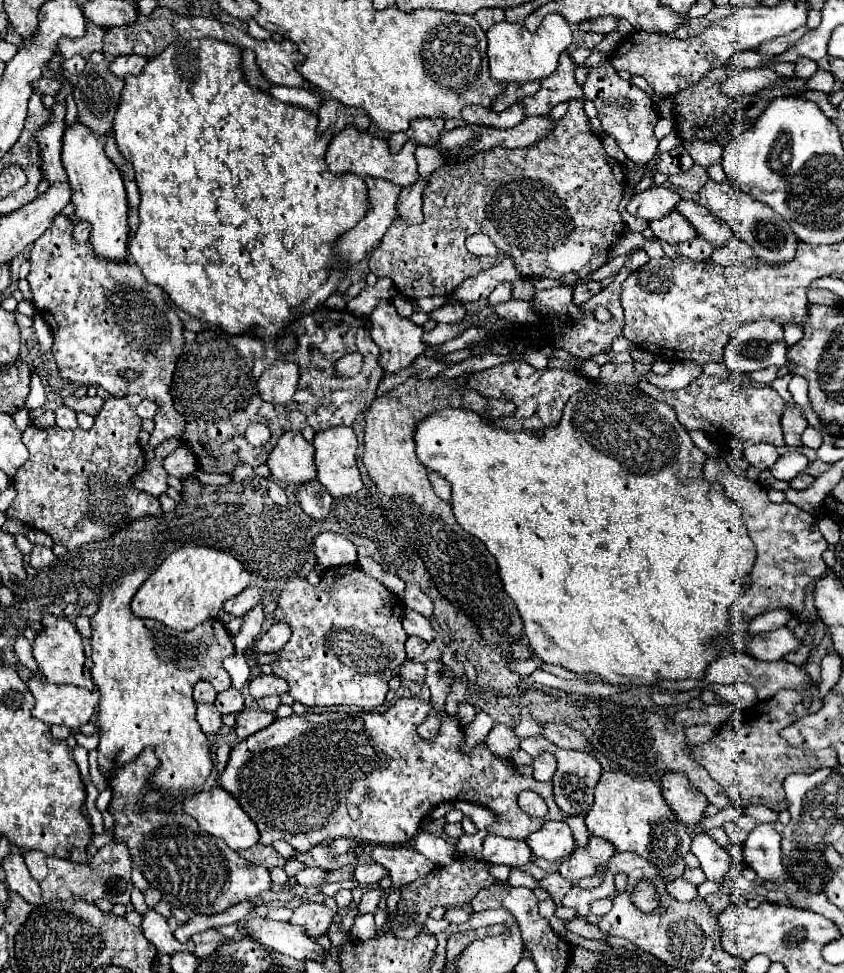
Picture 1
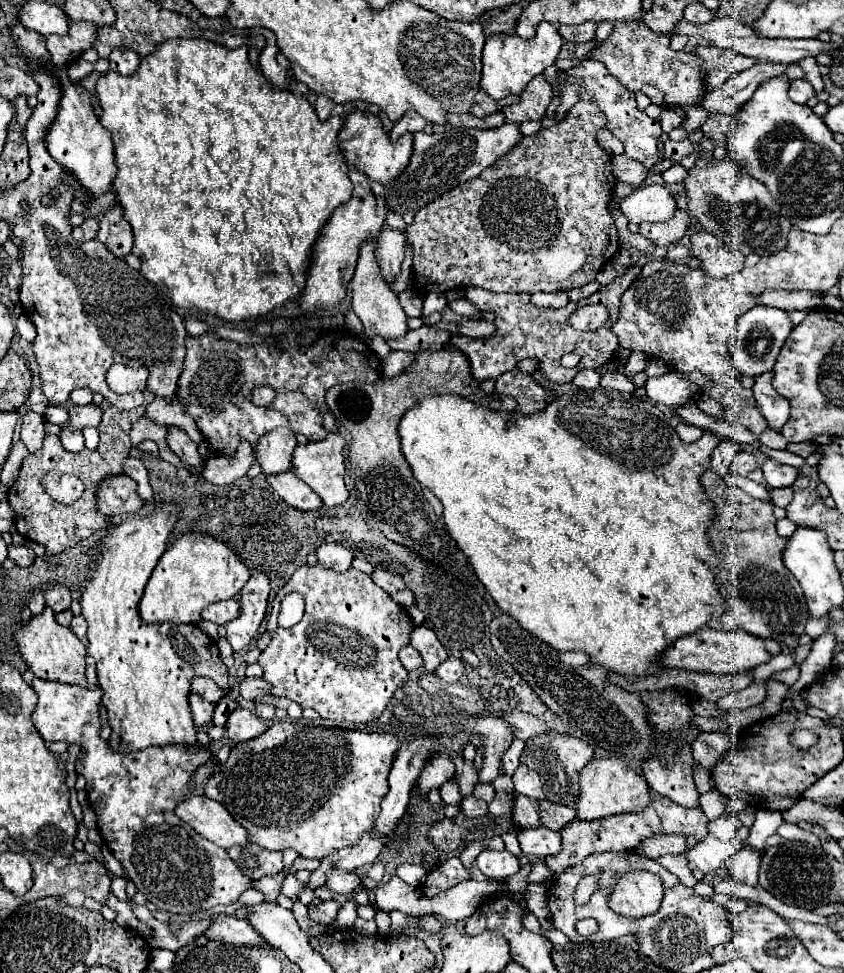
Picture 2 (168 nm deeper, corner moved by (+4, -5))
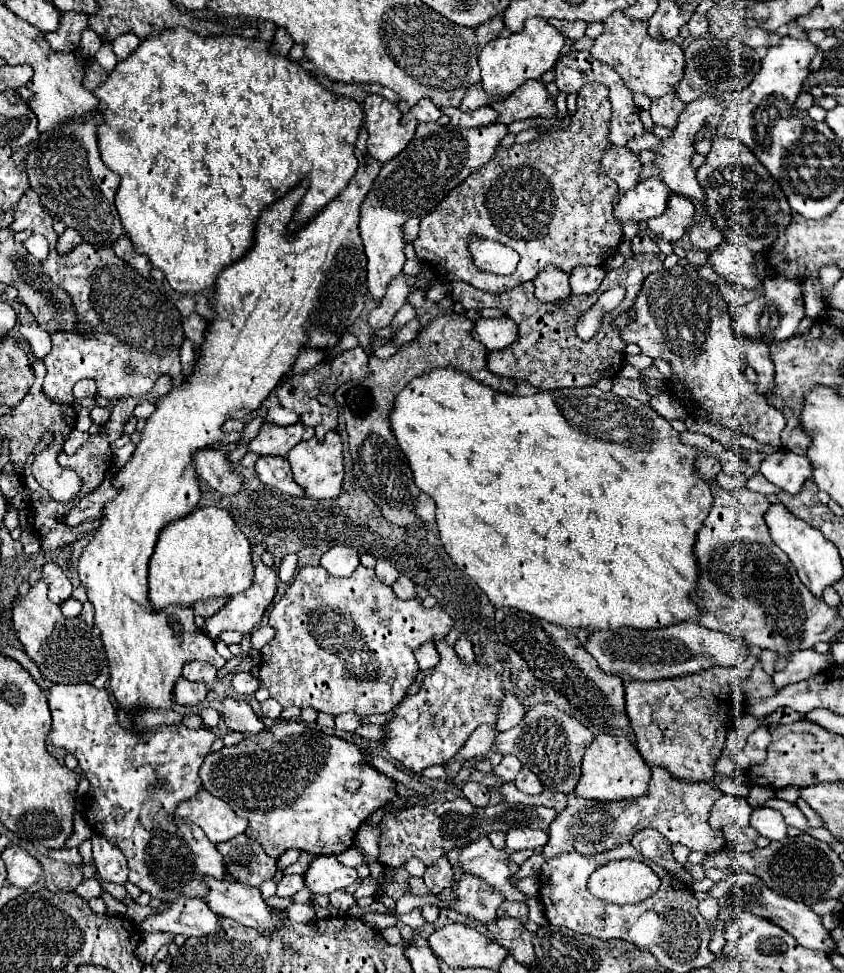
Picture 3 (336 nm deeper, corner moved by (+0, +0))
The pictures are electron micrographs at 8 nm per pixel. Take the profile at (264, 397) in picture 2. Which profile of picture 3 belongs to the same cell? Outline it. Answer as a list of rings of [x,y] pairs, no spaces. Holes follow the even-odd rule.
[[[361,126],[354,149],[359,160],[355,176],[351,178],[347,188],[321,212],[317,212],[317,216],[313,216],[307,224],[297,230],[287,228],[293,220],[297,204],[307,192],[307,180],[287,192],[285,198],[263,210],[255,226],[255,242],[251,250],[243,258],[227,266],[215,282],[215,296],[209,300],[209,306],[215,310],[215,320],[207,322],[205,340],[201,342],[199,354],[191,364],[185,384],[175,386],[171,392],[155,400],[157,410],[147,418],[133,456],[111,480],[113,488],[117,488],[119,494],[105,504],[101,524],[95,530],[93,540],[83,548],[83,554],[79,558],[79,578],[87,590],[89,600],[95,606],[95,624],[101,630],[101,640],[109,660],[111,692],[123,708],[171,708],[175,680],[181,676],[181,668],[189,660],[205,660],[217,668],[225,666],[225,660],[215,652],[215,642],[195,626],[195,614],[191,608],[173,606],[153,610],[147,598],[149,558],[153,554],[159,532],[169,522],[193,512],[201,498],[193,454],[203,448],[237,444],[243,438],[243,432],[227,434],[221,430],[223,424],[227,420],[243,420],[247,414],[255,412],[263,404],[263,400],[277,388],[277,384],[295,364],[303,348],[335,348],[339,338],[349,332],[349,328],[361,314],[369,290],[365,284],[367,256],[363,252],[357,228],[359,206],[381,170],[379,160],[373,160],[367,154],[367,139],[367,130],[365,126]]]

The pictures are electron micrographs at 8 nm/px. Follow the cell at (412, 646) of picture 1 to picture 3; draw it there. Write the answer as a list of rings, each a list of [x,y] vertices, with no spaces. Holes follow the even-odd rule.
[[[425,642],[425,644],[421,644],[421,648],[415,650],[415,658],[417,658],[417,664],[421,670],[429,670],[439,662],[439,652],[433,642]]]

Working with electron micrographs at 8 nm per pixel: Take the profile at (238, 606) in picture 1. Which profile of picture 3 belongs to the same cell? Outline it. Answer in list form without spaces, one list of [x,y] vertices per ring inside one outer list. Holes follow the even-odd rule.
[[[213,598],[213,600],[199,600],[197,604],[193,604],[191,608],[193,608],[193,612],[197,614],[197,616],[203,616],[203,618],[209,618],[209,616],[213,616],[213,614],[217,614],[217,610],[221,608],[221,606],[225,606],[225,598]]]

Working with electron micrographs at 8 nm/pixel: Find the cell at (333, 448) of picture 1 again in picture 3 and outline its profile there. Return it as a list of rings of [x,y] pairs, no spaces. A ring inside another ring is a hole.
[[[329,432],[323,442],[317,442],[317,438],[311,438],[307,442],[299,442],[289,450],[285,456],[293,480],[303,488],[305,498],[313,500],[323,500],[323,498],[337,498],[341,492],[341,482],[343,482],[343,454],[341,454],[341,438],[337,432]]]

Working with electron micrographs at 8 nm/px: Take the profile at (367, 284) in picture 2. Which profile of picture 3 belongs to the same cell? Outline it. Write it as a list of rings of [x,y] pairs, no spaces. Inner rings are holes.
[[[433,122],[433,124],[419,124],[413,140],[403,148],[403,152],[399,152],[393,160],[383,164],[379,176],[373,182],[371,192],[367,194],[367,198],[361,204],[361,216],[359,216],[359,230],[361,230],[365,254],[369,258],[369,262],[367,262],[369,292],[371,292],[371,296],[375,300],[385,296],[387,282],[393,280],[393,276],[403,274],[403,264],[405,264],[403,246],[405,246],[405,242],[403,242],[401,226],[405,224],[405,220],[413,212],[417,216],[423,216],[423,214],[431,212],[471,172],[475,172],[481,166],[485,166],[491,160],[491,156],[495,154],[495,148],[499,146],[499,142],[503,140],[505,134],[507,134],[507,126],[505,124],[497,124],[497,122],[489,124],[489,126],[483,126],[483,128],[449,128],[449,126],[439,126],[437,122]]]

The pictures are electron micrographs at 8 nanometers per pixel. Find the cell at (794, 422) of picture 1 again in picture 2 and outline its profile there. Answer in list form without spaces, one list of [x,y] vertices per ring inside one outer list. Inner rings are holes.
[[[767,371],[761,377],[757,377],[755,387],[753,387],[753,395],[755,395],[757,405],[759,405],[761,413],[765,415],[769,427],[779,431],[781,425],[785,425],[785,421],[789,419],[789,401],[785,401],[773,389],[771,377],[773,377],[773,371]]]

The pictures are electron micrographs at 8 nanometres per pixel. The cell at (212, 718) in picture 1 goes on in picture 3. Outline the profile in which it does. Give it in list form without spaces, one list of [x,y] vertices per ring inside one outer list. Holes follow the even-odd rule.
[[[181,676],[181,678],[175,682],[173,696],[175,696],[175,702],[181,704],[181,706],[197,706],[199,702],[205,700],[205,696],[207,696],[207,686],[201,684],[201,682],[189,682],[189,680],[185,680],[185,678]]]

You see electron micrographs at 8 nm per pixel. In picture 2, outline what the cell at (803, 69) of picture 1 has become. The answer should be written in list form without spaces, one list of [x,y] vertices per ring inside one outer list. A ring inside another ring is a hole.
[[[797,79],[797,81],[791,81],[788,95],[795,103],[807,103],[809,97],[813,95],[813,87],[809,85],[807,79]]]

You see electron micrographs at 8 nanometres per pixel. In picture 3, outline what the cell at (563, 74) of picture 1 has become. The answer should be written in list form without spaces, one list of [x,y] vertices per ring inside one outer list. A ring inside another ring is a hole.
[[[527,80],[505,100],[493,102],[491,108],[499,114],[497,122],[501,124],[511,124],[531,116],[551,118],[555,114],[555,104],[549,100],[549,92],[541,80]]]

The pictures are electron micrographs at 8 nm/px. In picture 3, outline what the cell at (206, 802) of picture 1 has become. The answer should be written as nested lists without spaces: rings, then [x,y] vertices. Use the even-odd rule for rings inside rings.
[[[203,788],[191,800],[181,802],[175,816],[197,824],[213,844],[227,842],[247,828],[247,820],[239,818],[227,802],[211,796]]]

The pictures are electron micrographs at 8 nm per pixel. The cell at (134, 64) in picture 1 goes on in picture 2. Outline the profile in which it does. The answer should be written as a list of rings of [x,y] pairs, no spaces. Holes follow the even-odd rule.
[[[115,49],[109,55],[109,71],[117,71],[121,75],[131,75],[139,69],[141,59],[129,49]]]

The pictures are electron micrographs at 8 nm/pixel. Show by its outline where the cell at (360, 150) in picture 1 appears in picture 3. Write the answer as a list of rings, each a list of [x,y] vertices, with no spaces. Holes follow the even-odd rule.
[[[379,94],[367,96],[363,100],[363,108],[365,126],[369,132],[369,154],[379,162],[393,160],[413,138],[417,122],[403,124],[399,108]]]

